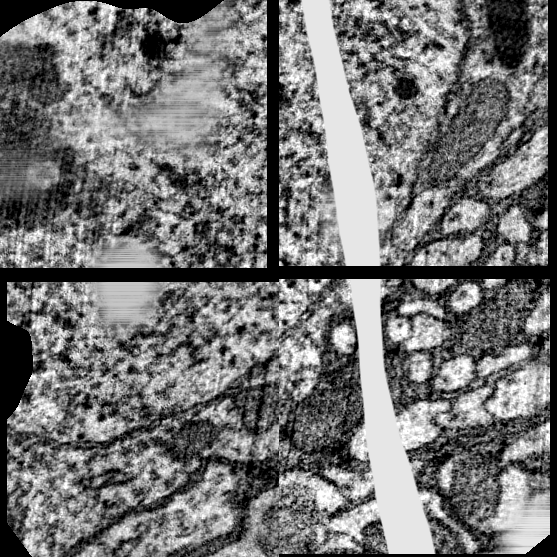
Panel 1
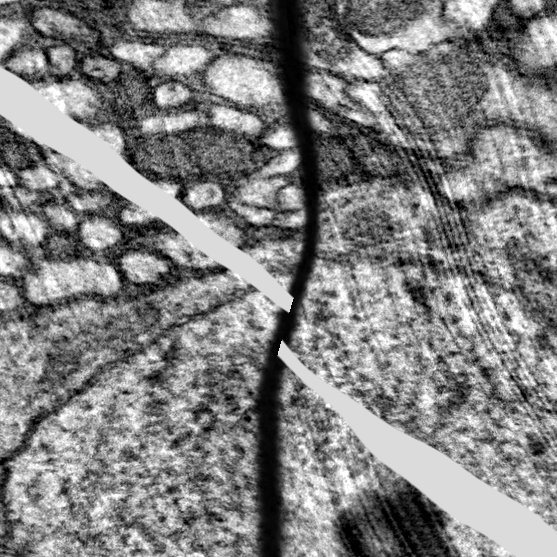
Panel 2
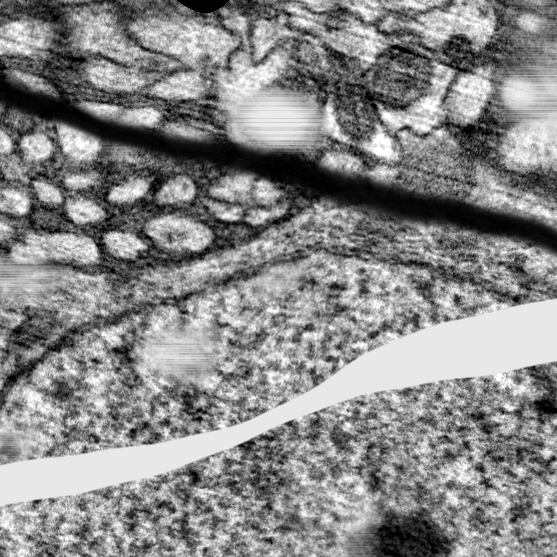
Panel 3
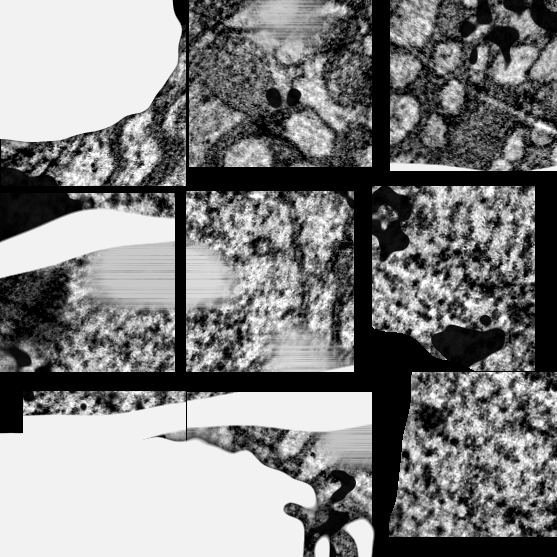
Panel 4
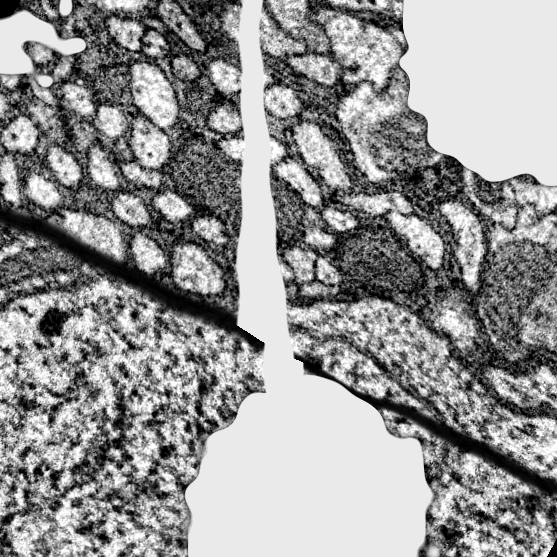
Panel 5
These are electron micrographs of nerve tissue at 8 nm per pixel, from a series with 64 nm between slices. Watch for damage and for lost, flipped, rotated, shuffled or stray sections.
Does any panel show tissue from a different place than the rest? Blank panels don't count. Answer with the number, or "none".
none

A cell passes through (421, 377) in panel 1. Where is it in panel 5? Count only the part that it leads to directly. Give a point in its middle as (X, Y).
(314, 237)

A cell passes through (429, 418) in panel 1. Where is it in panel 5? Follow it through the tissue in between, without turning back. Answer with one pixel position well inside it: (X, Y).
(427, 246)

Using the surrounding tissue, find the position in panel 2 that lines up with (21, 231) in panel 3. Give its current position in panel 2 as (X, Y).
(38, 263)

